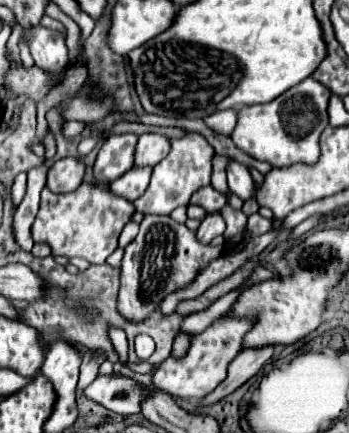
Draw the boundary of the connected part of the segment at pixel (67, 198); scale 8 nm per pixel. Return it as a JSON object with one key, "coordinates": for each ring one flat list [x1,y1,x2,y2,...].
{"coordinates":[[86,181,72,193,50,193,50,189,44,187,40,211,32,225,32,239,34,243,48,243,54,257,82,257,90,263,104,263,106,257,118,247,118,235,130,221,132,213,134,207,130,201,114,197,108,189]]}

